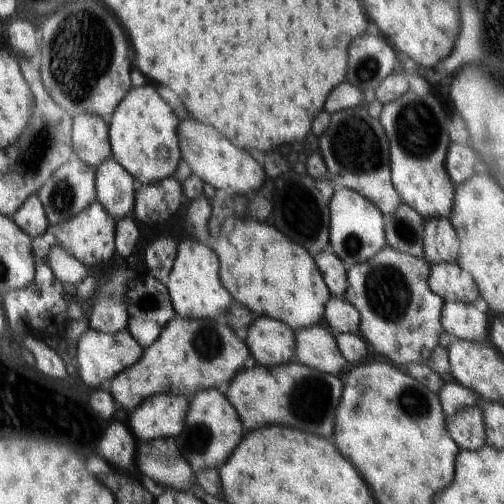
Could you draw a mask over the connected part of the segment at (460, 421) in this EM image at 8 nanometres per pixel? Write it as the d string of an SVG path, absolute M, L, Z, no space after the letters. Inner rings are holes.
M480 405L445 416L444 422L452 440L460 449L480 450L486 445L484 414Z

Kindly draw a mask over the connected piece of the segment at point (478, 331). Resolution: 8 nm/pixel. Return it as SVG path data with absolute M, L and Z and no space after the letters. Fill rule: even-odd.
M444 301L441 313L443 330L456 339L480 343L490 332L485 307L482 305Z

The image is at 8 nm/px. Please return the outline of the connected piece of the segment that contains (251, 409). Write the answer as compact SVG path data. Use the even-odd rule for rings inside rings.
M293 359L288 364L281 364L275 367L265 367L254 365L253 368L242 368L234 376L234 380L229 382L230 387L225 393L228 402L236 408L240 422L244 426L244 431L258 430L262 426L278 425L284 427L298 428L310 434L320 434L326 438L334 435L334 425L337 407L340 404L343 391L342 382L337 376L329 375L328 372L320 372L314 368L308 368Z

